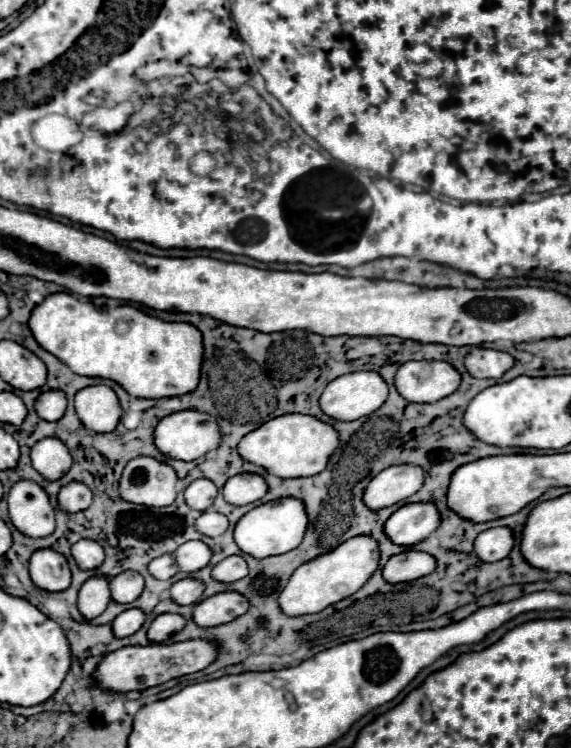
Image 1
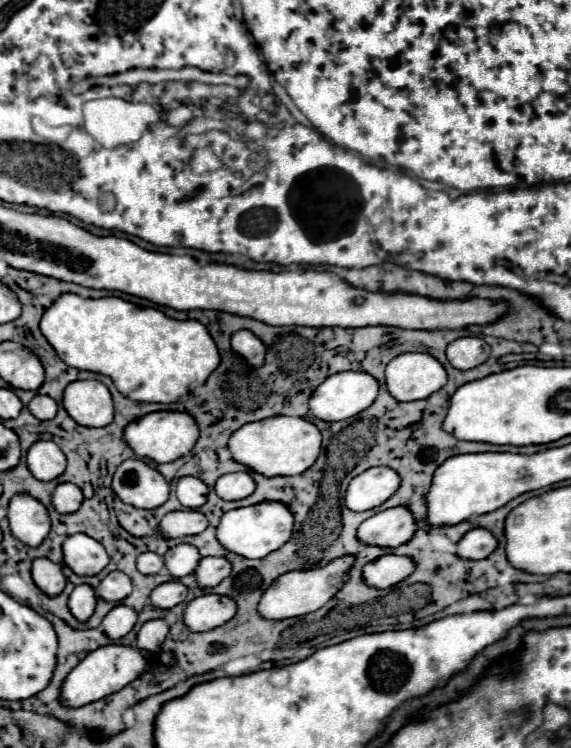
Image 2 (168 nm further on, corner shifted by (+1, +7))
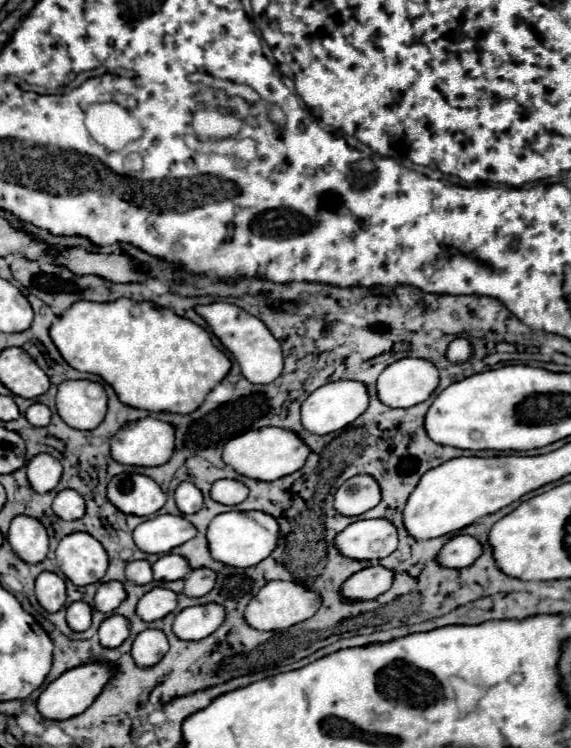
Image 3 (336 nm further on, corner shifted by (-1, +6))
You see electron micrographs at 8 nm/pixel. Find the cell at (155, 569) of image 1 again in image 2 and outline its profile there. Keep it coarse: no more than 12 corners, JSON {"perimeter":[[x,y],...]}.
{"perimeter":[[141,553],[137,569],[143,575],[157,575],[165,561],[157,553]]}

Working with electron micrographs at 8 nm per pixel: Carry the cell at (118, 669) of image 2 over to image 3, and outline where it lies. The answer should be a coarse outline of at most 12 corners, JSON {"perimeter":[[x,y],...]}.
{"perimeter":[[83,664],[37,698],[45,720],[67,720],[93,704],[111,670]]}

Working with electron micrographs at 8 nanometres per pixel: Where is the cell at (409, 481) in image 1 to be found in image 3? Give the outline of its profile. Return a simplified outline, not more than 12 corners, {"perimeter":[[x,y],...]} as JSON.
{"perimeter":[[353,476],[335,494],[341,516],[359,516],[381,500],[371,476]]}

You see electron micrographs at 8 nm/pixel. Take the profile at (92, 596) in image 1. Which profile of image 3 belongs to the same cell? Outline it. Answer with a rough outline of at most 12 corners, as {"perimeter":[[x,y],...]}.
{"perimeter":[[85,602],[67,606],[67,624],[73,632],[91,626],[91,608]]}

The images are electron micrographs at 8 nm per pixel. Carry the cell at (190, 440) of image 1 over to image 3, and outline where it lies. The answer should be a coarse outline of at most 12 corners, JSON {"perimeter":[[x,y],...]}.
{"perimeter":[[149,416],[111,438],[125,466],[161,466],[171,458],[173,426]]}

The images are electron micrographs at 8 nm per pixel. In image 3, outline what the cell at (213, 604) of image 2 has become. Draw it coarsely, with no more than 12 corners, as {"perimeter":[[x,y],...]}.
{"perimeter":[[219,604],[191,606],[175,616],[181,640],[207,638],[225,620]]}

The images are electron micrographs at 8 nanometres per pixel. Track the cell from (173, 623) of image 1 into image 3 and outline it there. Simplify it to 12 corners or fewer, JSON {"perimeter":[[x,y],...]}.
{"perimeter":[[161,630],[135,638],[131,656],[139,668],[151,668],[167,654]]}

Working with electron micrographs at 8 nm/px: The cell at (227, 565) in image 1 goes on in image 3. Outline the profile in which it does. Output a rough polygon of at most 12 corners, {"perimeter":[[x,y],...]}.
{"perimeter":[[197,568],[187,574],[183,594],[205,596],[215,586],[215,572]]}

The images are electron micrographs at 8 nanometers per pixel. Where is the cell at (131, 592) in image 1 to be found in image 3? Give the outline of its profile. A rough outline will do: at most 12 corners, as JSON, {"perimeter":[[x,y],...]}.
{"perimeter":[[121,582],[97,588],[95,610],[113,612],[123,600]]}

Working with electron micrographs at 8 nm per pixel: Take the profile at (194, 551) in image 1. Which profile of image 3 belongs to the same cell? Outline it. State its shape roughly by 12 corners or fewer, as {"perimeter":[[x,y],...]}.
{"perimeter":[[165,554],[151,566],[155,580],[189,574],[183,556]]}

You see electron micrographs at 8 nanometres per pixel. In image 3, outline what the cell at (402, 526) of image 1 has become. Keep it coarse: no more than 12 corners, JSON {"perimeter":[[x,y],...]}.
{"perimeter":[[357,520],[335,536],[351,560],[379,560],[397,548],[385,520]]}

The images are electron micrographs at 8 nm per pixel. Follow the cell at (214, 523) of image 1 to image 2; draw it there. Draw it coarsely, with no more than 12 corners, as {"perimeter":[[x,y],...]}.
{"perimeter":[[197,509],[167,513],[165,537],[197,535],[209,519]]}

